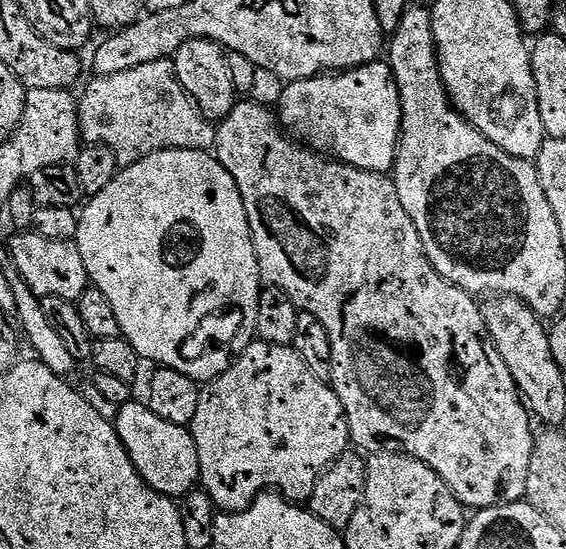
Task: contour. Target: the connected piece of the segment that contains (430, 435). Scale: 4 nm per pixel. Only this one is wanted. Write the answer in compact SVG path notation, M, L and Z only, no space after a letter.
M252 99L238 100L233 110L226 117L220 118L215 129L215 156L217 162L235 181L235 187L243 199L249 224L249 237L253 240L254 253L257 256L257 272L260 280L270 281L268 284L278 294L284 295L292 306L300 312L313 315L329 337L327 361L331 368L328 370L327 377L331 382L331 387L337 392L337 398L341 401L345 412L348 440L350 442L353 440L359 448L366 449L366 454L369 455L406 453L407 456L414 457L416 461L422 461L424 465L431 467L431 471L435 471L435 475L439 475L439 479L443 479L443 483L466 510L476 511L498 504L497 492L501 489L501 480L504 479L505 472L516 463L517 456L524 449L524 453L526 452L530 444L529 421L531 422L531 417L525 406L521 404L517 390L512 388L510 382L502 376L491 356L490 346L483 336L478 302L473 302L476 300L470 294L464 293L462 289L455 287L447 279L443 279L431 267L425 253L421 250L421 240L407 211L403 211L403 207L397 202L392 180L384 173L372 173L359 167L342 165L340 161L314 153L312 149L306 149L304 145L286 136L276 116L266 106L259 105Z

